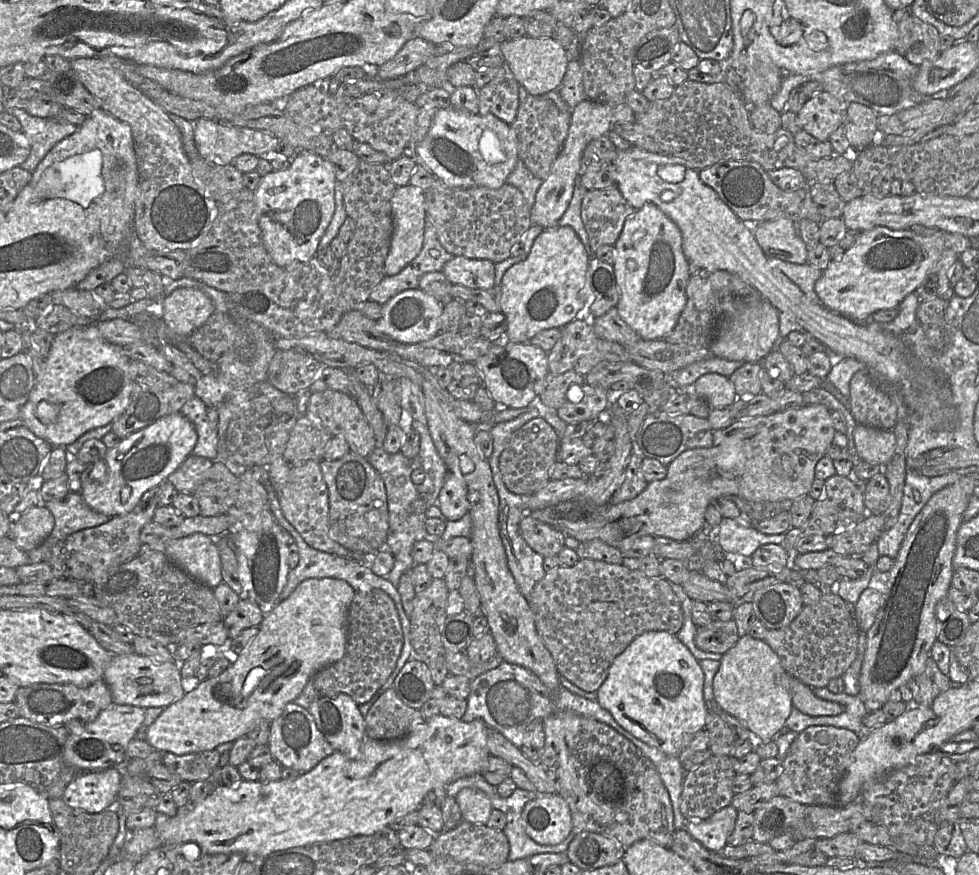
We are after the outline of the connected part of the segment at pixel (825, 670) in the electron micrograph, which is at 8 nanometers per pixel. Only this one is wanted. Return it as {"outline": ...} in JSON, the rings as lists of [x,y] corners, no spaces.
{"outline":[[[830,590],[825,591],[821,599],[817,603],[813,605],[803,606],[801,612],[788,626],[780,629],[768,629],[766,636],[764,637],[764,641],[777,654],[782,667],[790,676],[797,678],[803,684],[811,688],[819,688],[826,687],[830,680],[837,677],[841,677],[844,674],[844,672],[850,667],[852,662],[855,660],[857,654],[859,632],[860,631],[858,629],[853,612],[849,611],[848,607],[846,606],[846,602],[834,590]]]}

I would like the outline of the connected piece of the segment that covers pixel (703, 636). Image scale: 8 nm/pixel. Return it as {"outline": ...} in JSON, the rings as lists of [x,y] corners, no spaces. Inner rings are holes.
{"outline":[[[733,619],[729,621],[713,620],[705,626],[697,627],[694,641],[702,651],[723,655],[734,646],[739,638]]]}

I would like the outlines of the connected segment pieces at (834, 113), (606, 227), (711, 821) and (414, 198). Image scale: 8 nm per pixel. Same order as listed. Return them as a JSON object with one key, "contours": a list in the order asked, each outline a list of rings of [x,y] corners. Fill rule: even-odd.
{"contours":[[[[826,91],[808,98],[796,113],[799,127],[820,141],[827,141],[840,125],[845,106]]],[[[617,187],[586,192],[581,218],[593,255],[599,247],[616,243],[626,219],[635,211]]],[[[730,804],[707,819],[693,819],[687,822],[688,834],[710,851],[721,851],[727,845],[727,838],[733,832],[737,810]]],[[[409,183],[395,189],[391,199],[394,230],[391,246],[385,261],[386,276],[393,276],[401,272],[423,247],[426,217],[426,202],[424,191]]]]}

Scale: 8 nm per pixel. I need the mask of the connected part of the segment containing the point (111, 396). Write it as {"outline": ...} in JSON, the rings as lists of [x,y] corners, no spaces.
{"outline":[[[97,324],[84,327],[73,327],[54,336],[50,352],[43,361],[41,372],[35,376],[35,385],[30,392],[27,402],[22,406],[19,419],[38,437],[49,442],[53,447],[66,447],[75,442],[86,432],[112,423],[128,407],[135,381],[131,375],[131,360],[123,351],[122,346],[117,346],[106,341],[98,331]]]}

